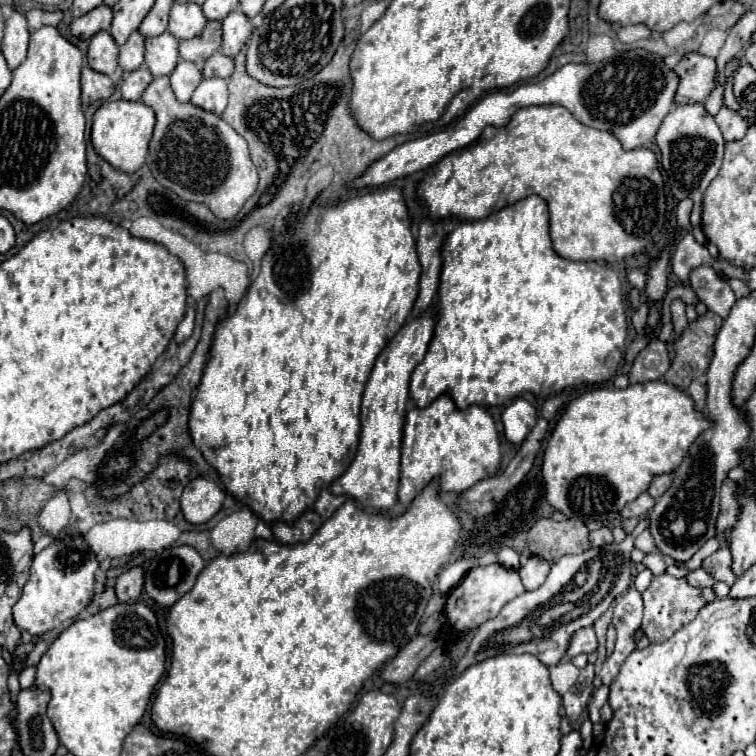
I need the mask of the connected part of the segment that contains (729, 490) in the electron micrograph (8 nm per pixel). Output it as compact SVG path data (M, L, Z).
M725 480L723 488L721 488L721 510L717 516L717 530L727 530L733 528L737 522L737 514L739 514L739 504L733 498L737 490L737 484L733 480Z

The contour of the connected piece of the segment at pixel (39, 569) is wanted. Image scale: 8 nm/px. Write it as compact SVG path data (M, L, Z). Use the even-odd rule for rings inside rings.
M57 536L43 552L33 558L31 576L23 586L19 602L13 606L13 620L17 628L39 636L77 618L95 594L93 574L97 568L99 562L81 536Z

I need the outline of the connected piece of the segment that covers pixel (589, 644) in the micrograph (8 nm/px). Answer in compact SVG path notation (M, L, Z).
M583 628L583 630L579 630L579 632L573 634L567 656L577 656L577 654L581 654L581 652L591 654L595 648L597 648L597 640L595 640L593 628Z

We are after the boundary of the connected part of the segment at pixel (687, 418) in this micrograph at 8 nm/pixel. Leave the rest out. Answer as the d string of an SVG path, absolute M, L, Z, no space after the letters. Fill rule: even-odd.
M659 380L645 382L645 384L635 384L635 386L627 386L623 390L619 390L619 388L595 388L595 390L589 390L589 392L585 392L585 394L581 394L581 396L577 396L577 398L573 398L569 402L569 406L565 408L565 412L557 420L557 424L555 424L555 428L553 428L549 440L547 440L547 446L545 446L545 452L543 452L543 464L541 464L541 476L543 476L543 482L545 482L545 498L547 498L547 502L555 510L559 510L561 514L565 514L571 520L581 520L581 522L597 520L601 524L609 524L613 518L619 516L619 512L623 510L623 506L627 502L635 500L641 492L645 492L649 488L653 476L675 470L681 464L681 460L687 454L687 450L693 444L693 440L703 430L707 430L709 426L711 424L705 418L705 414L701 414L701 412L697 412L693 408L693 400L687 394L683 394L679 388L675 388L671 384L665 384L665 382L659 382Z

